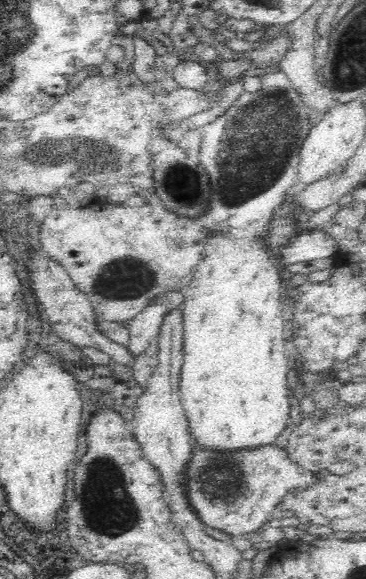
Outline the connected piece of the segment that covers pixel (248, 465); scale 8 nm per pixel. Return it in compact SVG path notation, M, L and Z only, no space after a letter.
M275 444L253 451L212 453L195 445L187 471L187 490L193 508L199 512L205 525L221 531L225 538L246 537L267 526L271 514L281 498L291 491L314 482L310 471L289 461L284 448Z

